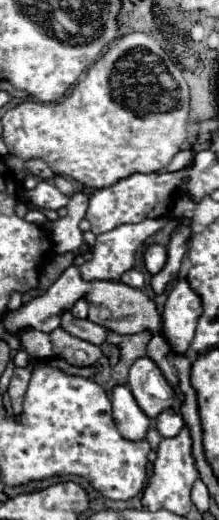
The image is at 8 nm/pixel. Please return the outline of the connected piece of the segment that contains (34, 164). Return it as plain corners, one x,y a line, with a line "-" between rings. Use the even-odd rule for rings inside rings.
31,159
31,161
27,161
25,163
25,169
31,173
31,175
35,175
35,177
41,177
41,179
51,179
55,173
49,169
49,165
45,163
45,161
41,161
41,159

